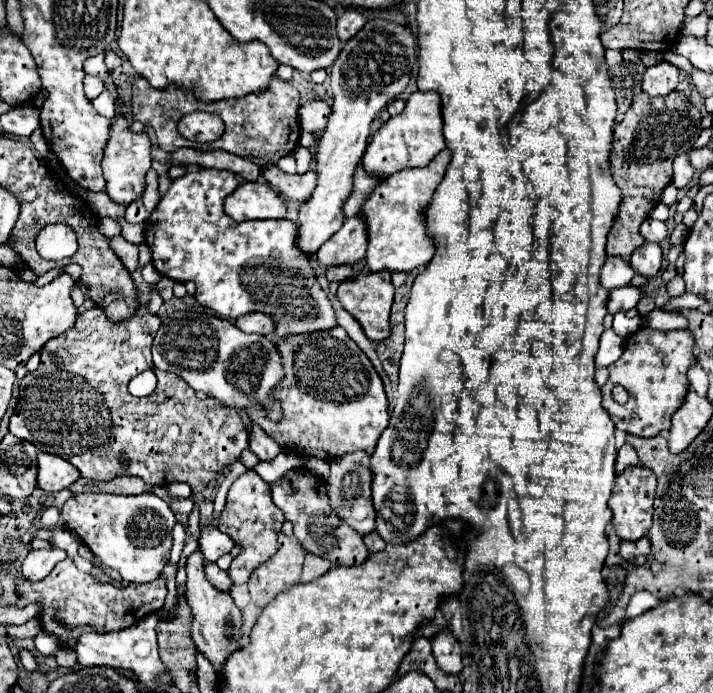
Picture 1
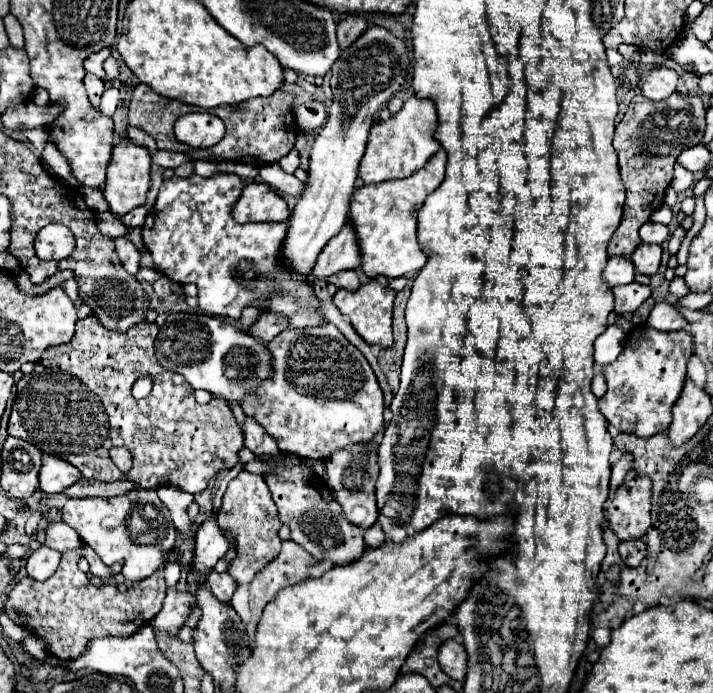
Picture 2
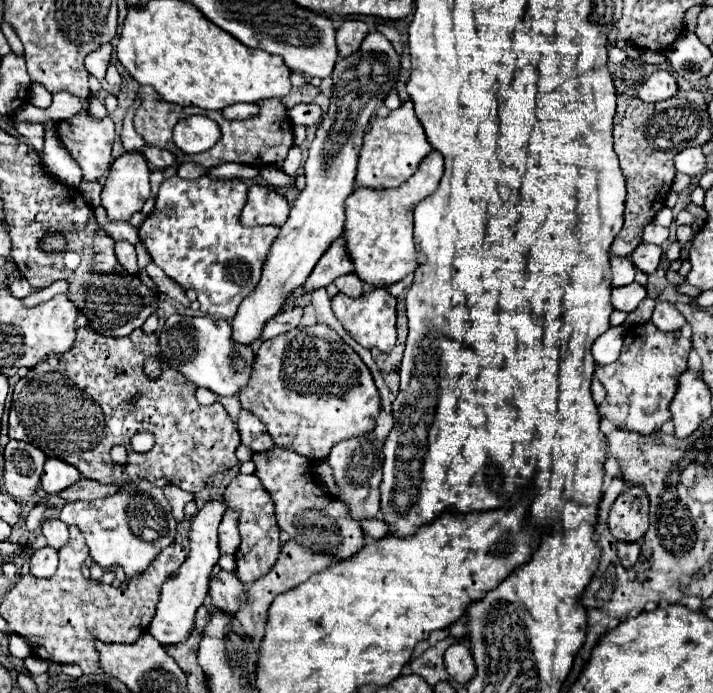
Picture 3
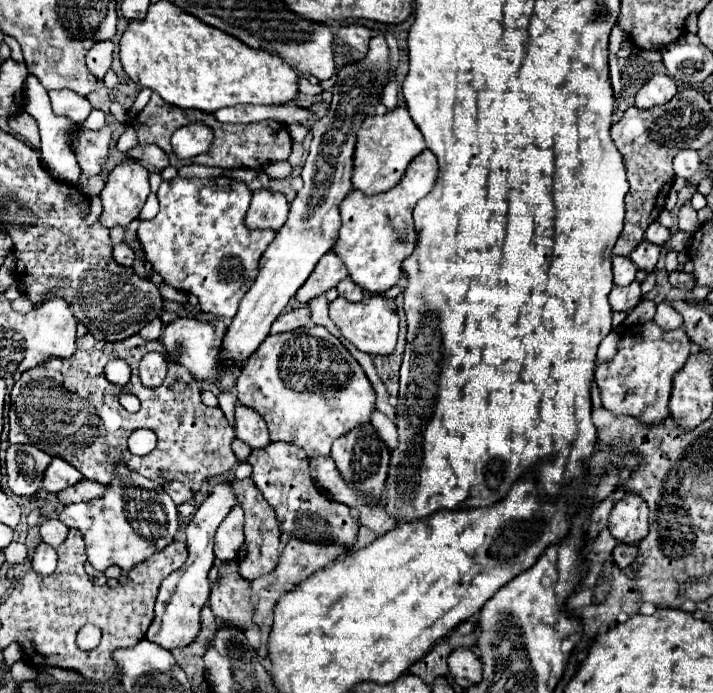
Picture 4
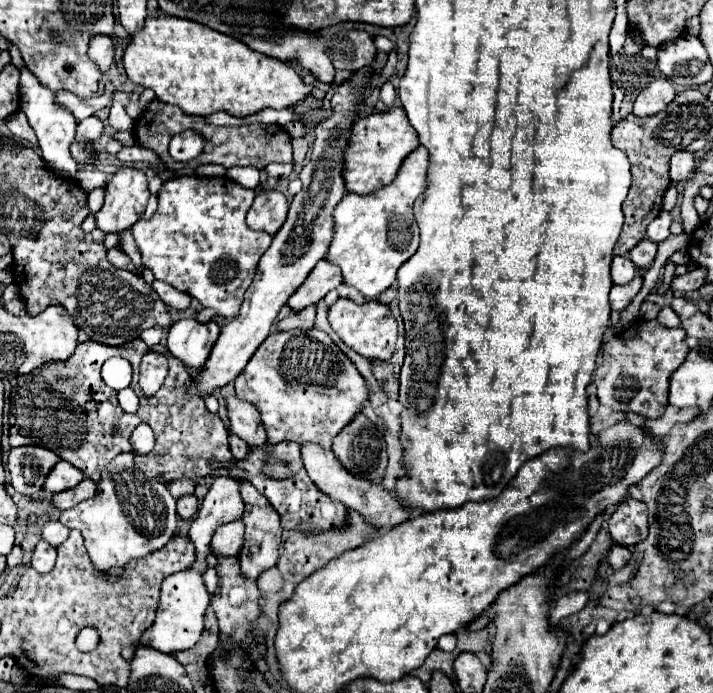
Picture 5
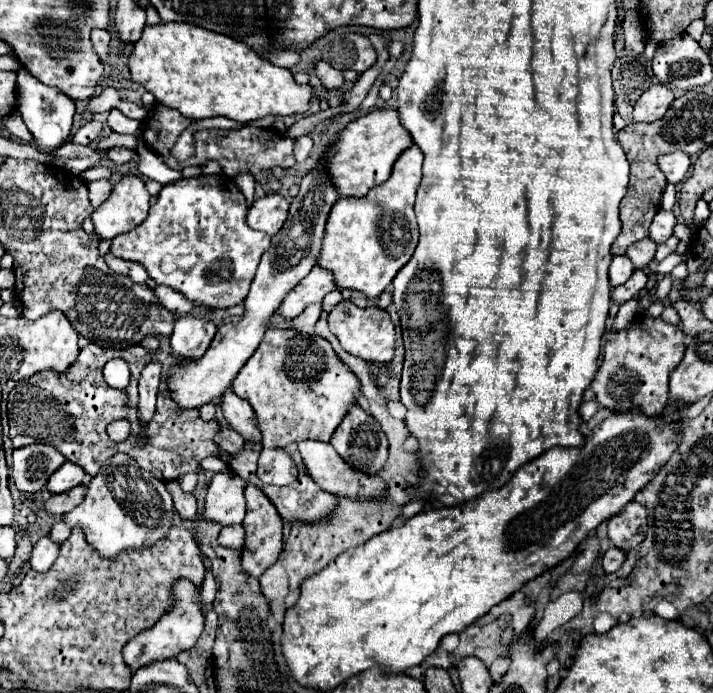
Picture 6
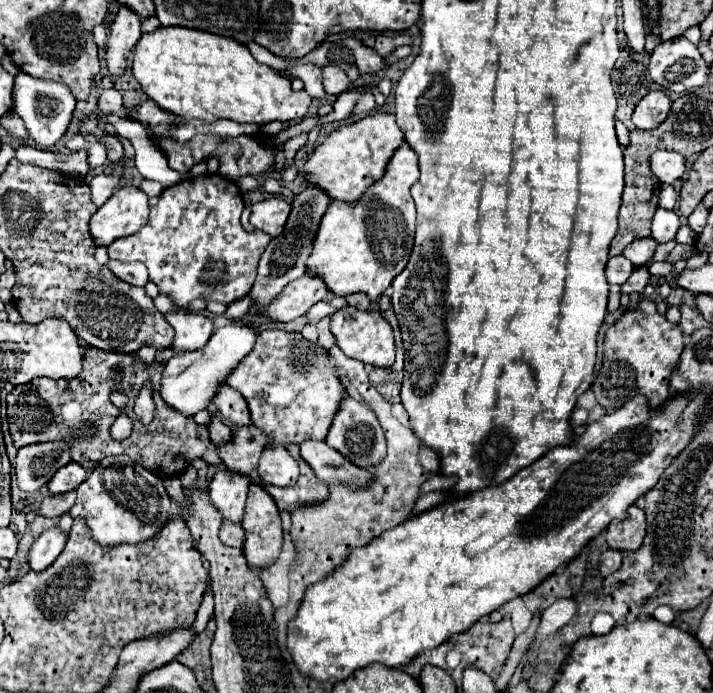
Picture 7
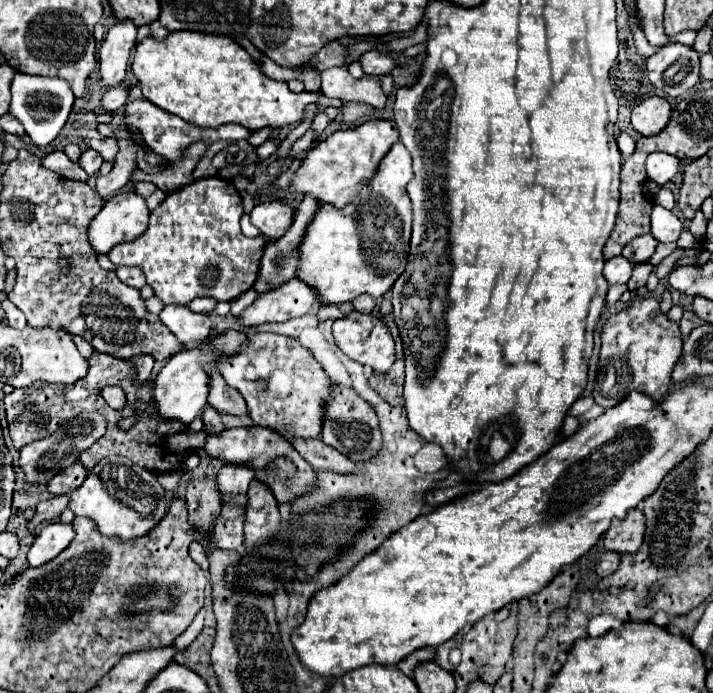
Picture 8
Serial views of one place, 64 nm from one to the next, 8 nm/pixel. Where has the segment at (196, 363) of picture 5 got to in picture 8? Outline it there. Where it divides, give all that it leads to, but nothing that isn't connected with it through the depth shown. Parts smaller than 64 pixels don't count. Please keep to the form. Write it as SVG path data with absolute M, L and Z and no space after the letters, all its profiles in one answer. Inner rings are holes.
M168 304L160 312L160 320L186 348L194 348L204 342L212 330L212 322L206 314L192 312L182 304Z

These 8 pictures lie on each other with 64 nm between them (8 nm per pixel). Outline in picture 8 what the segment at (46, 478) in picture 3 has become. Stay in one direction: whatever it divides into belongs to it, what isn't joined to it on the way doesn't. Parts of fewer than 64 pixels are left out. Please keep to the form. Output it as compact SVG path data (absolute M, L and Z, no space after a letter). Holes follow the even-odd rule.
M74 464L70 468L66 468L64 472L58 472L50 482L48 482L48 490L58 496L58 494L70 494L74 492L84 478L88 476L88 470L82 464Z

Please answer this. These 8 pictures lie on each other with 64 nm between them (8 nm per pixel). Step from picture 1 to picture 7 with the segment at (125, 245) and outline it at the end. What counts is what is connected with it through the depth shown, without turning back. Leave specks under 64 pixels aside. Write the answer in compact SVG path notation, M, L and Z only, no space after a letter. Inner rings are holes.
M110 260L108 268L124 282L132 284L132 286L146 286L148 282L148 272L144 268L144 264L120 264L118 260Z

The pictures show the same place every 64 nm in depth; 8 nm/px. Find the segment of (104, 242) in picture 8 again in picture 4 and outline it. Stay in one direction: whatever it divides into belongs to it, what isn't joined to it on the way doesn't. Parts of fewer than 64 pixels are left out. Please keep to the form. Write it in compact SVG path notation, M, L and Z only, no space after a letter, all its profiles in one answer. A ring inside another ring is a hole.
M124 160L110 172L104 190L100 192L104 204L100 224L104 228L128 226L138 218L148 194L150 184L146 168L134 160Z

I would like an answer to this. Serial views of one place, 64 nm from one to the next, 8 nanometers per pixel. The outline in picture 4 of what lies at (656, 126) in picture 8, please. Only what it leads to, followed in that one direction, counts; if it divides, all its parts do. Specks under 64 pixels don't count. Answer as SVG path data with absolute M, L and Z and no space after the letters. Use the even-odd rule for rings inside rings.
M654 74L636 94L636 108L648 110L658 104L666 104L676 94L676 84L666 74Z

